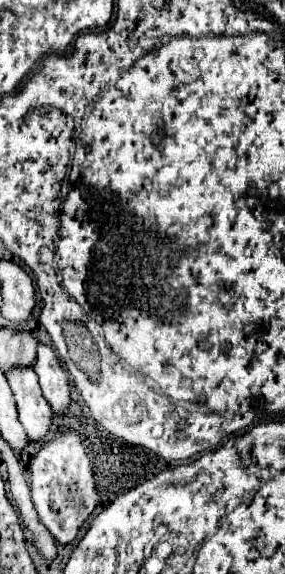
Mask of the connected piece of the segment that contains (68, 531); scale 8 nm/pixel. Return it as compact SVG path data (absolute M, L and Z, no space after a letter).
M73 428L59 432L53 440L43 442L41 450L31 462L31 498L39 520L49 528L57 542L69 544L75 540L79 528L97 506L97 492L89 456Z

